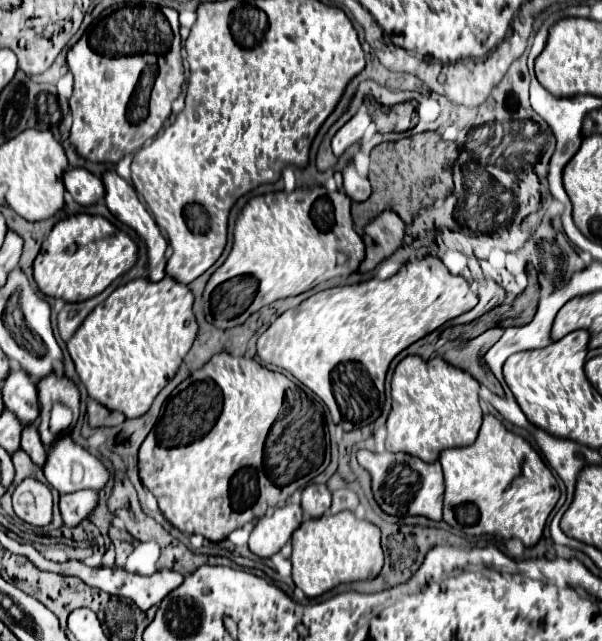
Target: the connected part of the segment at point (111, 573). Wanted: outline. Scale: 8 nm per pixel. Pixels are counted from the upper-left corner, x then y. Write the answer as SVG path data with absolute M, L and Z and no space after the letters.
M18 544L18 548L20 548L20 554L24 554L28 560L32 560L32 564L38 566L40 570L52 570L52 572L58 572L58 574L64 574L64 576L78 576L78 578L82 578L86 584L90 584L90 586L94 586L94 588L102 588L102 590L108 592L108 594L122 596L122 598L130 598L130 600L136 602L136 606L142 608L142 610L148 610L148 608L160 604L172 590L176 590L176 588L184 582L184 578L182 578L178 572L170 572L170 570L160 570L160 572L154 572L152 576L140 576L140 574L132 574L132 572L120 570L120 568L88 568L88 566L84 566L84 564L78 562L78 560L68 560L68 562L58 564L58 562L46 560L46 558L44 558L42 554L38 554L34 548L28 550L28 548L24 548L24 546L20 546L20 544Z

